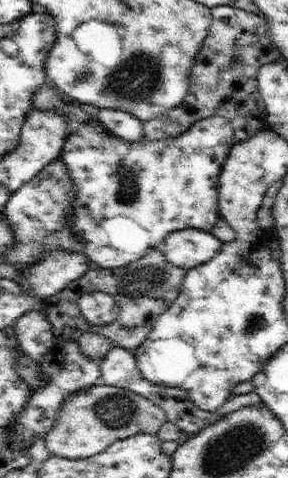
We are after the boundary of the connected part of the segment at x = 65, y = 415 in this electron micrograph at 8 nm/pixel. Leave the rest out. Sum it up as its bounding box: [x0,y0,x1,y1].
[44,383,166,459]

